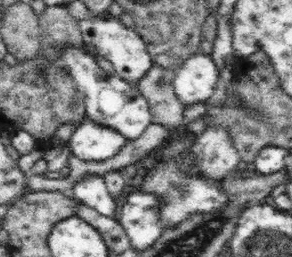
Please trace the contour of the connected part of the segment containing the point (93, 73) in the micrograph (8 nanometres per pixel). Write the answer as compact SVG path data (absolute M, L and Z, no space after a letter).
M80 46L60 49L57 58L59 65L68 68L72 81L78 85L78 91L83 93L85 117L93 118L95 122L118 130L128 140L141 137L143 131L152 124L150 104L138 89L114 73L101 69L94 56L83 51Z

